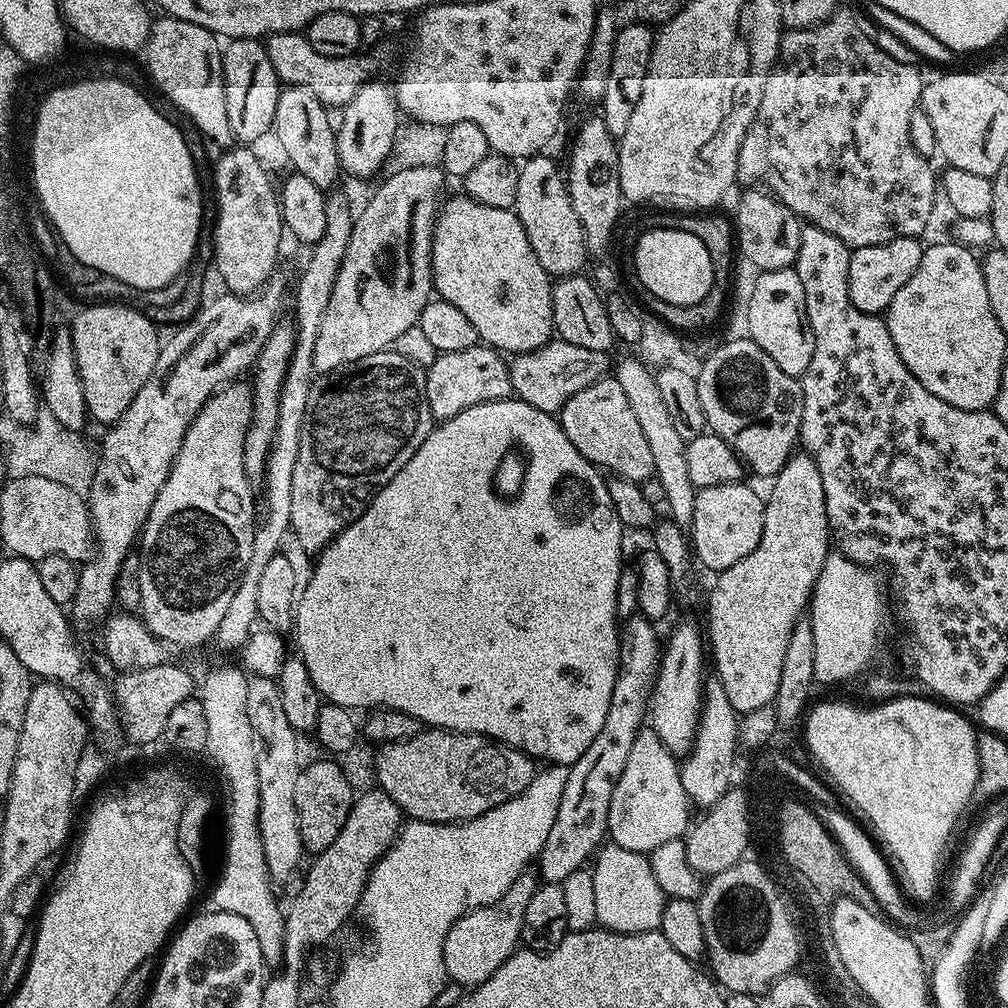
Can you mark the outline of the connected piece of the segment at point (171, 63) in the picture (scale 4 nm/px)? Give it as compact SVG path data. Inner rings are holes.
M161 15L152 21L147 52L148 72L152 75L153 82L160 87L159 95L182 109L202 133L205 141L213 145L231 145L234 137L230 130L230 117L226 114L221 41L210 30L194 26L194 22L182 22L172 16Z

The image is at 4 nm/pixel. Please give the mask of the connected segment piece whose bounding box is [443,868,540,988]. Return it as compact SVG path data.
M527 868L514 878L498 902L490 906L478 907L467 912L450 928L443 940L443 965L446 966L448 980L462 984L465 988L489 980L502 965L517 951L521 943L522 926L525 925L526 907L540 885L539 873Z

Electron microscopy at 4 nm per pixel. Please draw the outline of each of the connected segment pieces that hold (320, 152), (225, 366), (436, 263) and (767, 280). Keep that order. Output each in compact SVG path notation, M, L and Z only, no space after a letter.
M288 86L278 98L278 110L274 110L274 137L280 143L284 156L293 164L295 175L310 178L314 186L325 190L337 187L338 176L342 174L338 150L336 149L336 128L334 120L328 117L329 109L310 90Z
M280 274L273 275L272 279L260 289L259 292L251 296L238 296L235 294L223 294L217 300L212 300L203 305L197 311L191 320L179 325L175 329L176 332L172 337L165 339L160 346L158 354L158 362L154 362L154 370L150 374L150 378L146 378L146 386L142 386L142 390L138 390L138 394L134 394L134 402L130 402L130 406L126 406L126 410L122 414L122 418L118 418L116 423L107 429L108 432L104 436L104 445L100 448L100 460L95 461L95 472L93 474L92 487L86 495L86 503L88 505L88 513L92 515L92 530L94 533L94 558L89 559L87 563L80 568L80 581L78 582L78 594L72 600L70 612L73 617L77 616L84 624L92 624L103 621L105 617L113 611L112 599L116 596L116 579L120 576L120 567L124 564L124 559L128 556L128 551L133 551L134 545L137 543L138 537L143 529L145 522L148 520L150 510L154 506L154 498L158 498L158 490L162 490L162 486L166 482L166 478L170 474L170 470L174 466L174 458L178 454L178 450L182 446L182 438L186 438L186 430L194 422L194 418L202 410L202 406L206 406L206 402L220 391L225 384L235 381L239 372L247 373L249 369L255 365L258 354L262 350L262 346L266 346L266 338L270 336L270 330L273 325L278 322L280 314L280 299L284 296L284 280Z
M457 194L453 200L447 200L448 199L445 199L443 201L442 207L439 209L439 211L441 210L440 217L435 217L432 230L432 287L435 295L439 297L439 299L458 306L458 310L462 310L462 314L466 314L466 318L470 318L477 337L479 337L485 345L491 346L501 353L517 354L534 351L535 348L540 348L543 344L547 344L554 336L554 329L552 327L553 281L550 279L548 272L542 270L542 262L538 262L538 258L530 246L530 238L526 238L526 230L522 230L522 222L517 218L515 211L511 208L482 206L476 200L472 200L469 196L463 194Z
M794 270L760 272L748 296L747 335L779 366L785 374L803 377L806 366L814 358L814 334L806 318L806 293Z

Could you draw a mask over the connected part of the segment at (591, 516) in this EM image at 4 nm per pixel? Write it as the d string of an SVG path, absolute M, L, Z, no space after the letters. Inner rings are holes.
M517 398L492 400L489 404L479 404L454 418L437 423L426 438L426 442L422 442L422 446L418 446L414 458L410 458L410 462L406 462L406 466L402 466L402 470L398 470L398 474L394 474L394 478L389 484L368 504L368 509L352 523L346 525L324 547L323 552L315 557L316 565L312 568L312 577L305 584L303 581L302 591L294 604L294 633L296 632L296 644L300 647L298 655L304 661L316 691L320 693L327 703L337 704L349 710L357 710L356 708L364 708L363 710L393 708L418 717L421 725L431 726L436 730L470 732L474 736L486 736L493 741L507 744L510 748L517 748L525 756L533 757L537 761L544 760L540 762L565 766L571 766L574 762L578 762L578 758L582 758L582 754L586 754L586 750L590 750L590 742L594 742L594 738L598 738L598 730L602 730L602 722L606 722L606 710L610 710L610 694L614 694L616 672L620 669L621 625L618 623L616 607L618 606L618 582L621 571L626 564L624 563L624 535L626 535L626 529L621 524L616 511L612 509L605 477L602 478L600 475L602 475L601 469L597 465L591 464L574 446L574 442L570 442L570 438L566 438L559 419L553 413L535 409L534 406L528 405L526 401ZM515 448L519 449L523 459L526 461L524 465L524 481L515 496L505 498L497 492L493 481L494 461L497 459L498 454L511 453Z

